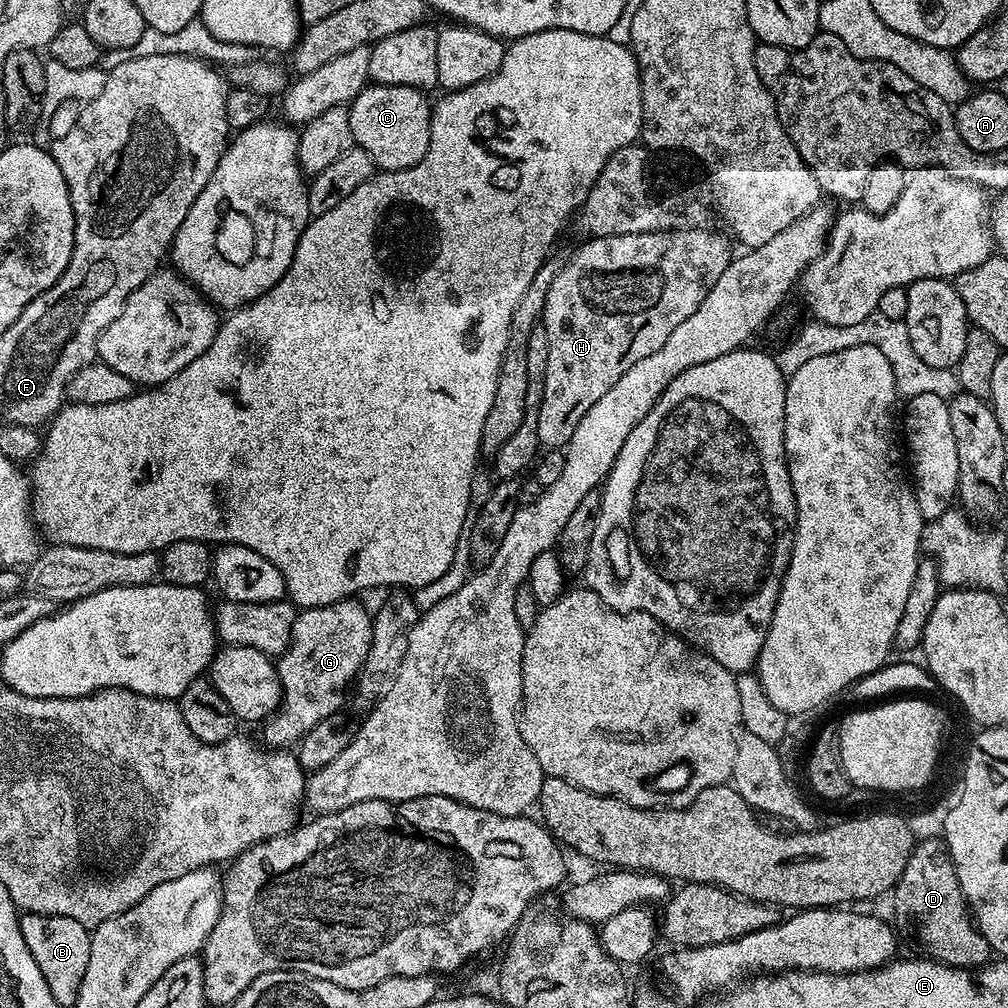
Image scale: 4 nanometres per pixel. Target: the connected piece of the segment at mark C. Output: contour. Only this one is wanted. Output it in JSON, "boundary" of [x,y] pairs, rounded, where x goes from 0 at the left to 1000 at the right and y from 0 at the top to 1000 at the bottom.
{"boundary":[[[366,82],[344,104],[349,142],[367,153],[376,170],[403,169],[423,157],[427,145],[429,103],[421,95],[424,94],[416,87]]]}

